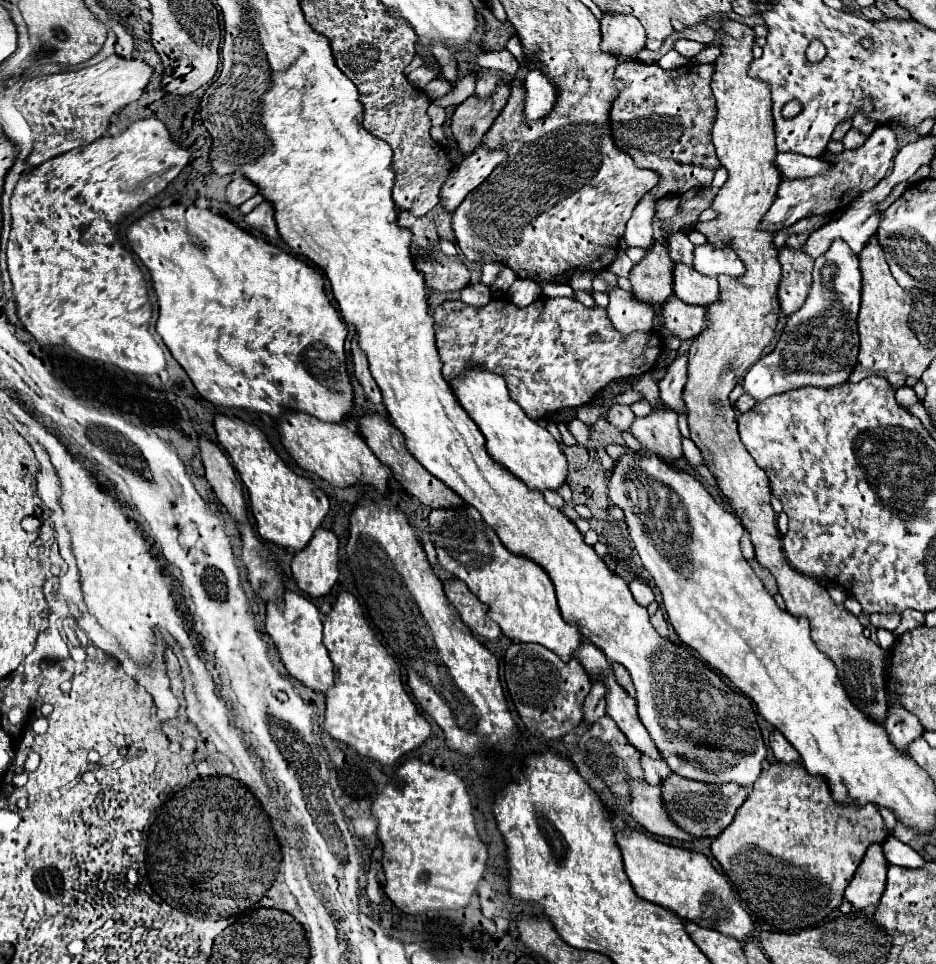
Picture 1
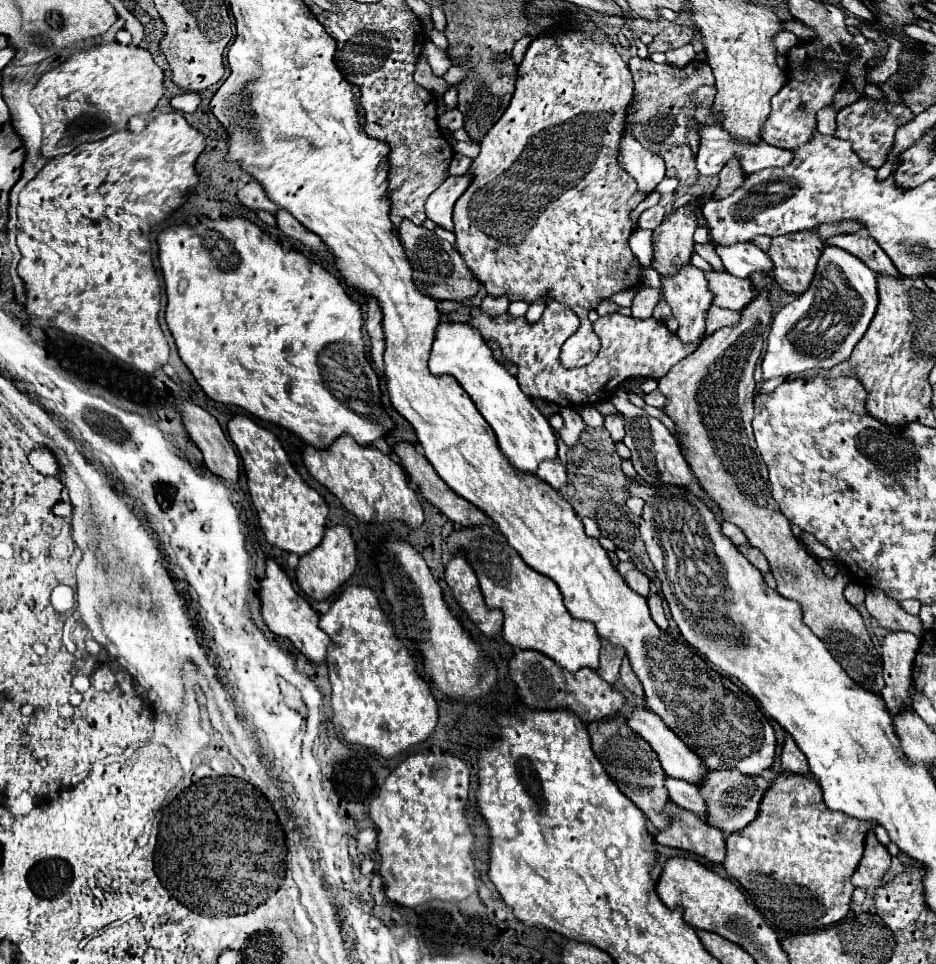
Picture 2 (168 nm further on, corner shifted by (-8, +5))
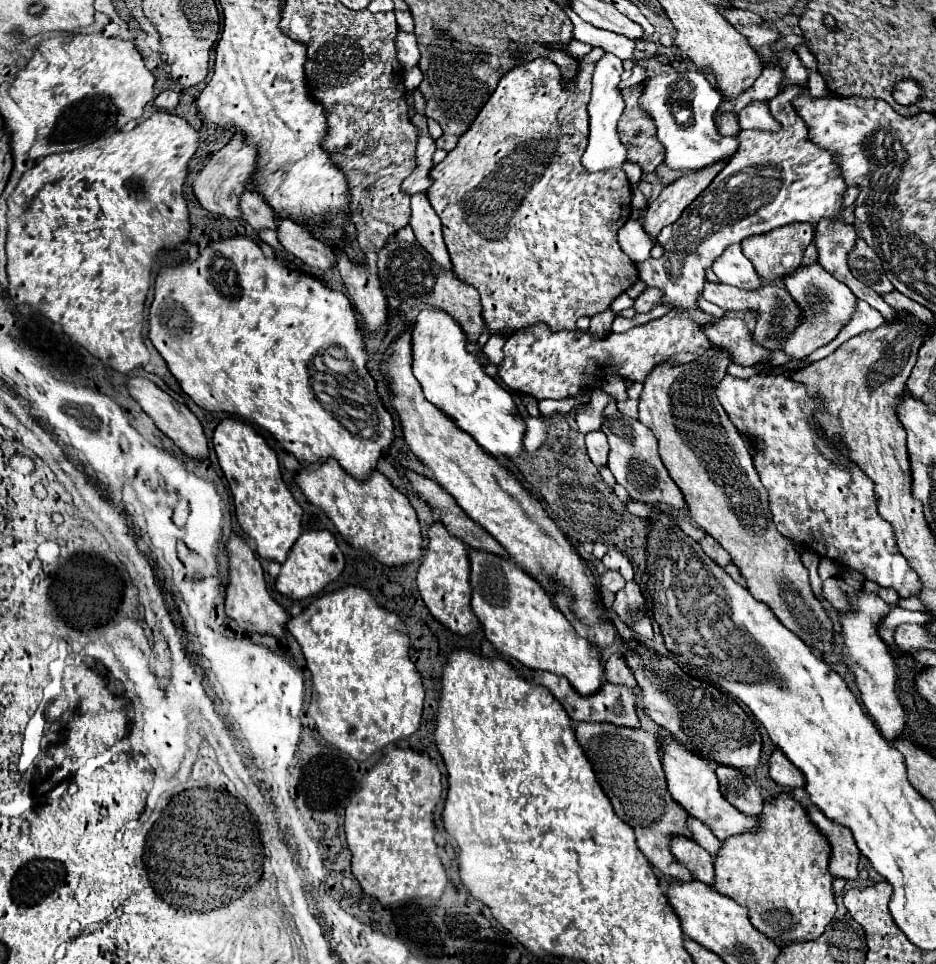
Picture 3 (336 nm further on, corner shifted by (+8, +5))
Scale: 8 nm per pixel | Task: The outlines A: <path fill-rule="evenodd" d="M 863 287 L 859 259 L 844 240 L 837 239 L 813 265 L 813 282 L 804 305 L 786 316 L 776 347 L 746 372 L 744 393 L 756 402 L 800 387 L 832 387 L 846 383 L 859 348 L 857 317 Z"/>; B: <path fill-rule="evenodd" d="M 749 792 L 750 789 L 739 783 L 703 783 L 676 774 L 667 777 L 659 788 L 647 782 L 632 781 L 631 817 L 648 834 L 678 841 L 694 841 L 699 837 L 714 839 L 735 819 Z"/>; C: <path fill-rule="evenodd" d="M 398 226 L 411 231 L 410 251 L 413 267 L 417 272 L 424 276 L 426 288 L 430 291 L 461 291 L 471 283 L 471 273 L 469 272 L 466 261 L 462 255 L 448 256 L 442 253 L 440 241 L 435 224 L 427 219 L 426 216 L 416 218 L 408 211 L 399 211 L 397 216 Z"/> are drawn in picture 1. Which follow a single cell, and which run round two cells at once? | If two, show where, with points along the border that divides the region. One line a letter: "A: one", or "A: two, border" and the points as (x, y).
A: one
B: two, border (660, 788), (665, 810), (682, 829), (686, 830), (694, 838)
C: one

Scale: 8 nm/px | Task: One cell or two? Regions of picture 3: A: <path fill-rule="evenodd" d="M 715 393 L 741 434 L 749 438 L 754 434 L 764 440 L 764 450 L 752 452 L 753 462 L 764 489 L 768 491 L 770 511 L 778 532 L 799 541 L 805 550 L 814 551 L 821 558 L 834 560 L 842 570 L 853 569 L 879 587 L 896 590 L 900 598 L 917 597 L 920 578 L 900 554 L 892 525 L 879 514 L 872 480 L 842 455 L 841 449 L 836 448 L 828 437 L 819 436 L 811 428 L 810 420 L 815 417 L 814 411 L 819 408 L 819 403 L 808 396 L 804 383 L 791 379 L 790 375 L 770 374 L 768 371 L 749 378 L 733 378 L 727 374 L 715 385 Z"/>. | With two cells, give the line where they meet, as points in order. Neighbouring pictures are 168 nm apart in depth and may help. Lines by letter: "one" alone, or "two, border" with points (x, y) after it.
A: one

